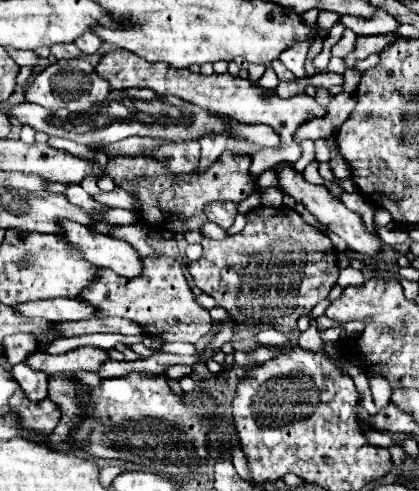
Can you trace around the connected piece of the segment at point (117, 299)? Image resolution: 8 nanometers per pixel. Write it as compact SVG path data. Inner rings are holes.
M169 255L143 257L143 273L133 279L125 279L109 269L99 269L97 279L89 283L77 299L85 299L85 303L93 303L97 307L97 317L123 317L131 319L145 329L145 335L163 337L163 341L187 341L197 343L205 333L211 331L209 311L195 303L195 295L191 293L181 265Z

